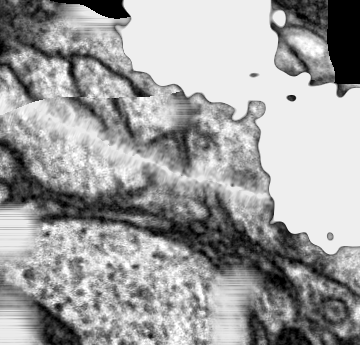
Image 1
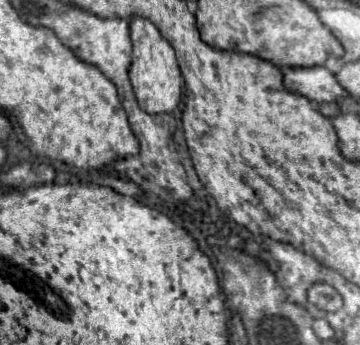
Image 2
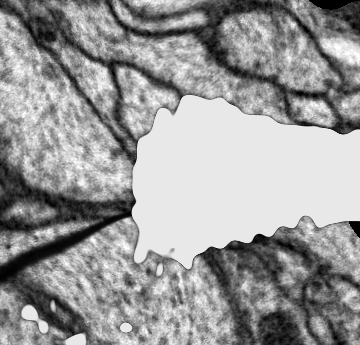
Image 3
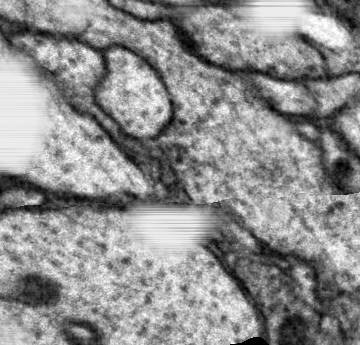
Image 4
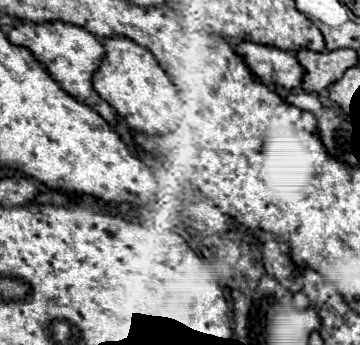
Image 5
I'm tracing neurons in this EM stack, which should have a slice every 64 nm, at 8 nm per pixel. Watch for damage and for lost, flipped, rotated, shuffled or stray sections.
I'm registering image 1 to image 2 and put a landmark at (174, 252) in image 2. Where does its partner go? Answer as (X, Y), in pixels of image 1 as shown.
(195, 273)

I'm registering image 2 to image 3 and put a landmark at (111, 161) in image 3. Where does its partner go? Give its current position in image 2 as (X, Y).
(109, 121)

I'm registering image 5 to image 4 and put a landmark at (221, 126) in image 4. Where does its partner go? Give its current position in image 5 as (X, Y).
(226, 110)

